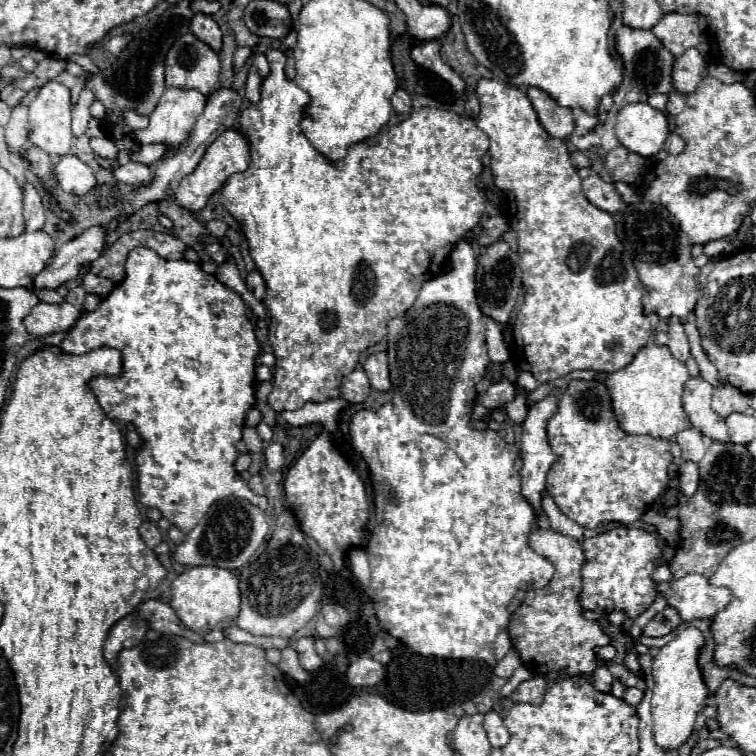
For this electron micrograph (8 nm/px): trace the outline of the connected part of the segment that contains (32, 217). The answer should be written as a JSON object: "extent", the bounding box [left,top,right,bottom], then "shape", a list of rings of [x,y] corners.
{"extent":[24,182,44,232],"shape":[[[26,182],[24,184],[24,218],[26,218],[26,232],[36,232],[44,226],[44,204],[42,196],[38,194],[36,186]]]}

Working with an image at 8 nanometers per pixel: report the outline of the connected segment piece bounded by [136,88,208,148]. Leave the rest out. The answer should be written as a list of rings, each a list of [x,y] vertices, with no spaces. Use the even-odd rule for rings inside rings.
[[[166,88],[154,114],[150,114],[150,126],[138,130],[136,140],[140,144],[162,142],[170,148],[180,146],[192,132],[196,118],[206,106],[206,96],[198,90]]]

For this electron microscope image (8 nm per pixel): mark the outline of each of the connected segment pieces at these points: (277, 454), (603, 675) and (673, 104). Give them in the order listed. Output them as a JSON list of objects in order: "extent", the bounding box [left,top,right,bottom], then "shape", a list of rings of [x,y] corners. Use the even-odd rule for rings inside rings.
[{"extent":[264,442,286,472],"shape":[[[276,442],[268,444],[268,448],[264,452],[264,458],[266,458],[266,466],[268,466],[270,472],[278,472],[278,470],[284,468],[286,458],[284,458],[284,448],[280,444],[276,444]]]},{"extent":[592,666,614,692],"shape":[[[598,666],[596,672],[592,674],[592,684],[594,684],[594,688],[600,690],[600,692],[610,692],[612,680],[614,680],[614,678],[612,678],[612,674],[610,674],[610,670],[608,670],[606,666]]]},{"extent":[666,92,686,116],"shape":[[[672,92],[672,94],[668,94],[668,106],[666,106],[666,112],[668,112],[670,116],[676,116],[676,114],[680,114],[680,110],[684,108],[684,104],[686,104],[686,98],[684,98],[682,94]]]}]

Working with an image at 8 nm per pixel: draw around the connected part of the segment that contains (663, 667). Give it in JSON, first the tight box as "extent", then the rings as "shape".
{"extent":[652,628,708,750],"shape":[[[698,628],[682,630],[672,642],[660,648],[654,658],[652,676],[654,676],[654,696],[652,696],[652,718],[654,718],[654,740],[664,750],[674,750],[688,740],[694,730],[696,716],[704,708],[704,700],[708,696],[708,686],[704,682],[698,656],[704,646],[704,634]]]}

